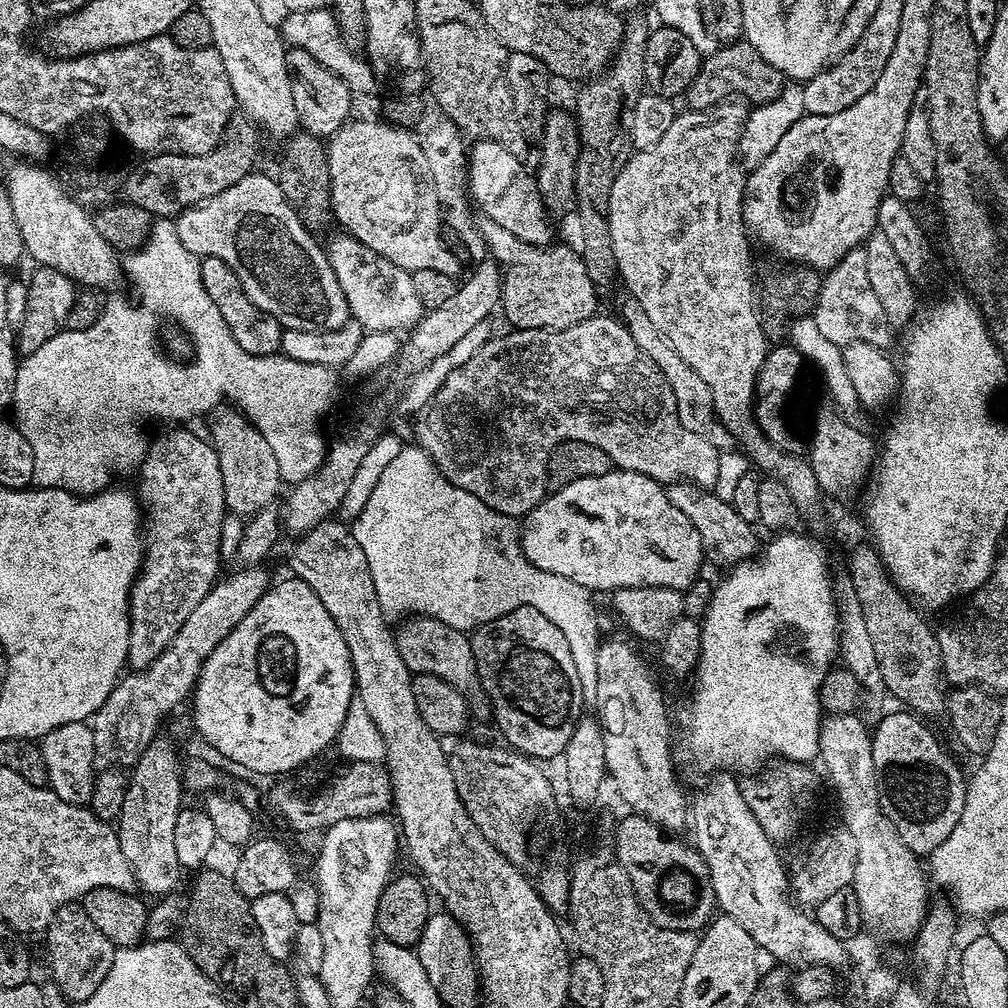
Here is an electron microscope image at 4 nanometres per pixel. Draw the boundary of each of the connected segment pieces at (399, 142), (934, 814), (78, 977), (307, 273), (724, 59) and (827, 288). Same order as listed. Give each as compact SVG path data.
M349 119L326 144L335 223L402 270L442 270L459 277L457 253L440 236L440 194L421 141L407 127L356 119Z
M899 711L882 717L872 732L874 770L880 777L880 805L886 818L894 822L894 830L898 830L902 842L924 858L942 846L954 826L958 826L968 785L951 754L924 725L927 723L911 711Z
M76 902L62 906L54 914L46 929L48 936L48 962L52 966L51 983L60 989L60 995L69 1002L79 1002L90 998L98 986L102 986L102 978L110 974L110 966L114 966L116 945L90 922L90 914Z
M253 170L234 186L229 186L209 200L181 212L175 217L174 223L178 238L188 250L201 258L222 258L222 262L226 262L226 266L230 266L230 270L238 274L238 282L242 282L242 290L246 290L250 302L278 318L285 329L332 331L342 328L350 319L346 294L342 294L342 286L338 286L338 278L334 278L327 251L298 218L286 194L282 194L279 179L272 177L271 180L270 177L263 176L260 170Z
M739 39L731 44L717 47L714 54L703 57L698 74L694 82L690 82L686 93L687 107L695 110L698 108L713 108L723 100L733 98L746 98L752 106L774 102L782 94L786 85L786 78L770 64L754 46L746 39Z
M863 247L850 250L833 268L827 269L820 286L820 297L816 300L814 317L823 337L830 342L844 346L853 340L861 340L885 350L891 349L890 317L878 300L878 294L874 294L874 286L870 286Z

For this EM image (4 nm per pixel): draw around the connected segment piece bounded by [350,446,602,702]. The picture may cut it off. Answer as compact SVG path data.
M404 446L394 462L386 467L366 506L350 524L354 538L358 538L362 546L362 554L366 554L366 562L370 562L374 594L378 594L384 613L392 618L405 614L433 616L455 628L475 630L510 610L530 606L545 614L566 634L578 667L583 698L586 702L597 701L597 654L602 635L591 591L562 575L556 580L556 574L552 573L536 576L536 572L520 572L520 564L527 560L526 554L520 556L523 546L516 548L522 528L520 524L514 528L508 524L508 600L520 600L520 607L516 604L456 604L456 568L464 564L464 560L456 560L456 556L464 556L464 552L476 548L476 544L464 544L464 524L452 524L452 508L460 504L452 492L456 492L458 486L444 477L435 461L421 448L411 447Z

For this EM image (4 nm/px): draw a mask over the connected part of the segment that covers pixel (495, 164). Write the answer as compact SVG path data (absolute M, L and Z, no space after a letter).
M476 140L473 145L467 153L467 187L475 207L480 207L487 219L510 230L510 234L514 234L524 244L551 245L550 213L540 195L535 175L524 169L525 161L510 154L506 146L493 140Z

